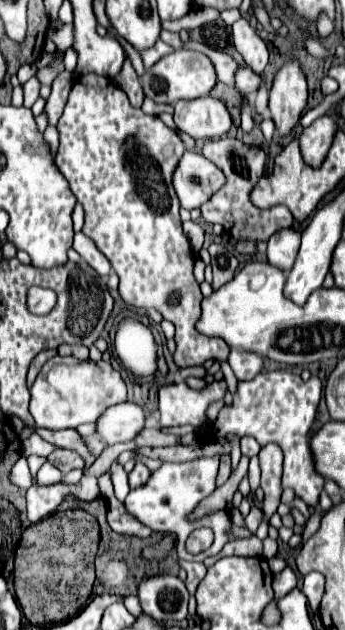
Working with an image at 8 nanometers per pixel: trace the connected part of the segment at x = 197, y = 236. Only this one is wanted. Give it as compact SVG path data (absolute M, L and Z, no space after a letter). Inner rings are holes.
M185 221L185 223L183 223L183 231L185 231L185 235L189 237L193 251L199 253L199 249L203 247L203 235L205 235L203 227L201 227L199 223L195 223L195 221Z

